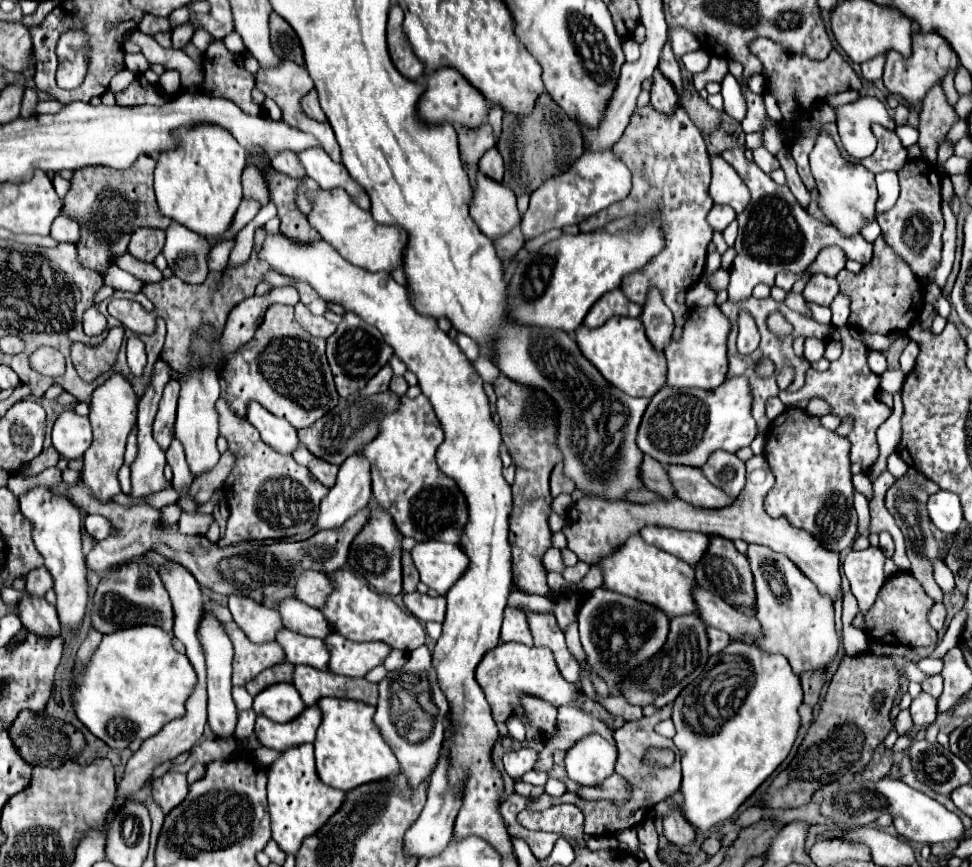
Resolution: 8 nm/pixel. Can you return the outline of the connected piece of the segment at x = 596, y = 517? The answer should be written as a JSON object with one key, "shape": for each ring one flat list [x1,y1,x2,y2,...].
{"shape":[[754,456,746,462,746,486,738,496,738,502,732,508,722,510,708,510,692,506,680,498,674,500,654,500,650,504,634,504,634,502,604,502,598,498,582,498,574,502,566,512,566,526,562,528,568,548,578,556,578,560,586,564,596,564,612,552,616,552,634,532,640,532,648,524,660,524,666,528,688,530,688,532,702,532,708,536,724,536,728,540,744,540,748,544,764,544,776,552,786,554,818,588,820,592,828,594,832,600,840,590,840,554,822,546,810,532,790,526,784,520,774,520,764,512,764,496,770,492,774,484,774,476,768,468,764,456]]}

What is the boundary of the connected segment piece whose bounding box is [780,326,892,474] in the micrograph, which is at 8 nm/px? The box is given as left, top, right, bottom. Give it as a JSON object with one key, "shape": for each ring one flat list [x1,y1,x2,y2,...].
{"shape":[[840,328,842,334,842,344,844,344,844,352,836,362,830,362,830,368,826,372,818,372,818,370,808,370,806,374,806,384,796,390,796,392,780,392,780,398,786,406,792,406,800,400,812,400,812,398,824,398,830,406,832,406,832,414,838,414,840,418,852,414,854,416,854,428,848,434,848,440,852,444,850,450,850,462,852,462,852,470,860,470,864,474,868,474,868,468,872,468,872,464,878,458,878,442,876,442,876,430,880,428,880,424,884,424,890,414,892,408,888,408,880,398,878,398,878,390,880,390,880,378,868,370,866,364,866,346,858,340,854,340,848,332,848,328]]}

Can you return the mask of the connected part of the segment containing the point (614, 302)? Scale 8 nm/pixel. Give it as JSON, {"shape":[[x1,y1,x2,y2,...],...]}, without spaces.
{"shape":[[612,290,608,294,604,294,586,314,584,318,584,326,588,328,598,328,602,324,606,324,606,320,610,320,612,316,630,316,630,318,638,318,642,314,642,306,630,302,622,290]]}

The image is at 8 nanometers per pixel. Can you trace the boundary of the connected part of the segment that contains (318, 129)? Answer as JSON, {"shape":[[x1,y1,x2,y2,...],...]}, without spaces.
{"shape":[[280,60,280,64,274,66,274,68,260,68,260,70,256,72,256,88,258,88,266,98,272,98,272,100,280,106,280,110,282,110,282,120,284,120,286,124,292,124,292,128,298,128,298,130,304,130,304,132,312,132,312,134,320,140,320,144,322,144,322,148,326,150,326,154,328,154,332,160,340,162,340,146,338,146,338,142,336,142,336,138,334,138,332,126,330,126,328,122,316,122,316,120,312,120,312,118,308,118,308,116,304,114,304,110,300,108,300,100,297,100,301,99,314,88,314,83,308,70,306,70,306,66,300,66,300,64,296,66,296,64,290,62,290,60]]}

